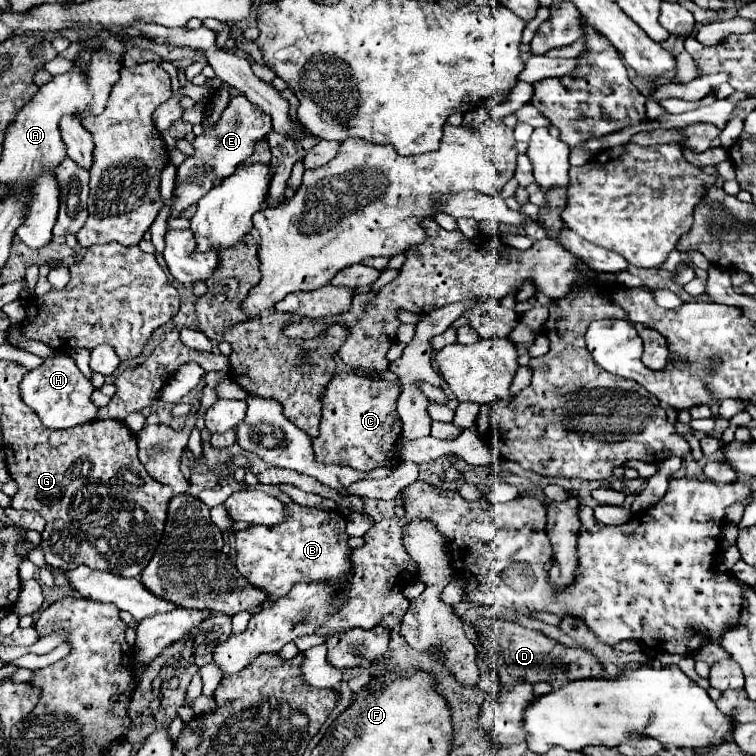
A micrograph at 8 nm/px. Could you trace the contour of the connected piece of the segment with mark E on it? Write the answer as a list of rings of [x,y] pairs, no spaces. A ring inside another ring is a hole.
[[[241,94],[233,96],[227,108],[223,110],[223,116],[219,116],[219,120],[215,122],[215,128],[209,128],[201,136],[195,136],[193,140],[195,152],[177,166],[173,198],[165,202],[171,208],[169,218],[179,218],[183,210],[187,210],[191,204],[197,204],[197,200],[213,188],[215,180],[231,176],[237,164],[247,160],[253,154],[253,146],[259,140],[265,140],[269,132],[271,132],[271,116],[259,112],[259,108],[251,106],[251,102],[247,102],[247,98],[243,98]]]

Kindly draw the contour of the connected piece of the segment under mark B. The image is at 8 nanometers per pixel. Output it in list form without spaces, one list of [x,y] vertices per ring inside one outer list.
[[[295,502],[287,504],[289,518],[275,526],[251,526],[247,530],[237,532],[237,568],[239,572],[257,588],[263,588],[271,600],[285,596],[299,582],[343,582],[351,576],[351,560],[345,534],[345,516],[337,510],[317,510],[305,508]]]

